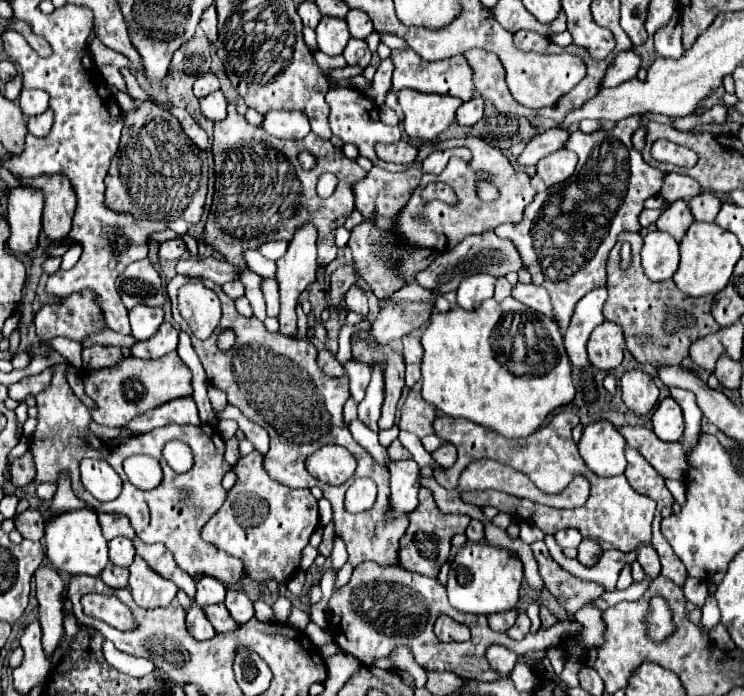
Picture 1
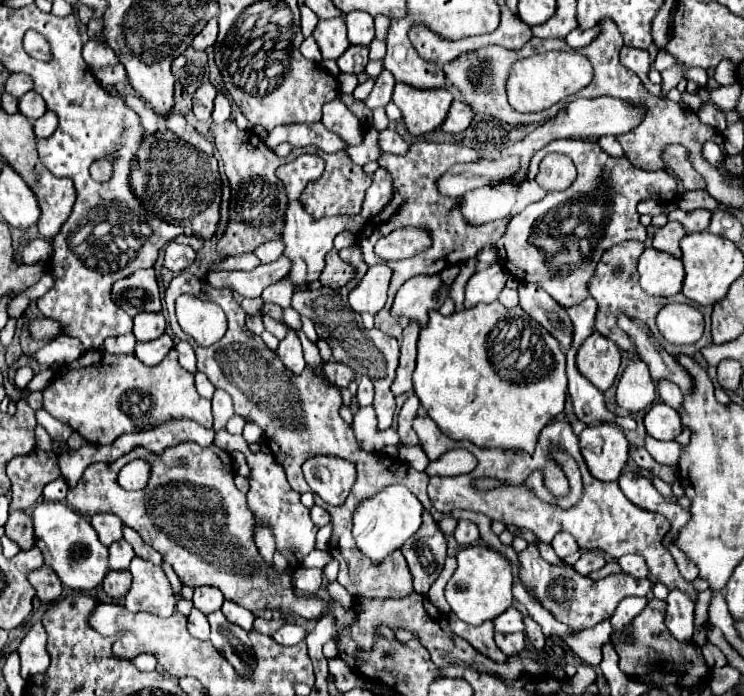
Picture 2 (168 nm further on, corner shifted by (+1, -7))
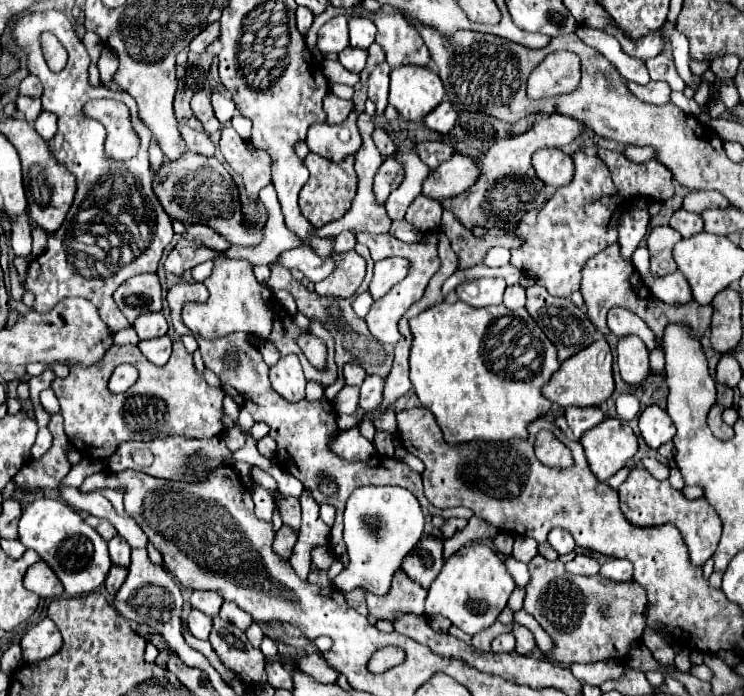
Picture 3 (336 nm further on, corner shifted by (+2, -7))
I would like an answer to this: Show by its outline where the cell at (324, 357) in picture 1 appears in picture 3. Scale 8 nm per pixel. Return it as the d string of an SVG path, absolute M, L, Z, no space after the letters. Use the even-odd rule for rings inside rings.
M346 363L342 367L342 373L344 373L344 379L346 379L346 385L356 385L356 387L360 387L364 377L366 377L364 369L360 365L354 365L354 363Z

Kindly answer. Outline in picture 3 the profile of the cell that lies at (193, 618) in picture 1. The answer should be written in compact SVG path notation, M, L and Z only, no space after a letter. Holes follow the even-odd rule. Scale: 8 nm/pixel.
M192 609L192 613L188 615L188 627L196 639L208 639L210 629L212 629L212 617L204 615L202 611Z

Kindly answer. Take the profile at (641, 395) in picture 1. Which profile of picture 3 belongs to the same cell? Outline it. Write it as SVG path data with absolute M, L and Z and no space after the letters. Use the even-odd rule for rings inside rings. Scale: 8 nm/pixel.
M630 335L618 341L618 369L622 379L632 387L642 385L650 375L648 349L638 337Z

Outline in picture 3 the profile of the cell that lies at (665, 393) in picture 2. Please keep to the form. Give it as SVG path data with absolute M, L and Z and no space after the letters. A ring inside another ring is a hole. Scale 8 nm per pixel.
M658 339L658 349L650 353L650 367L652 367L652 375L664 377L664 353L662 353L662 341Z

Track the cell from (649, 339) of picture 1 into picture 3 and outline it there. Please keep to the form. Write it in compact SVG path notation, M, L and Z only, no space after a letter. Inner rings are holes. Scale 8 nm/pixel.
M612 245L608 249L604 249L600 255L594 255L584 265L580 293L584 297L586 313L592 321L592 325L602 335L610 333L610 329L606 325L606 313L608 313L610 307L624 307L624 309L636 313L640 319L644 319L650 325L650 329L656 333L658 339L664 335L664 329L672 323L686 325L690 335L696 337L696 339L702 339L704 333L710 329L710 317L712 317L712 307L710 305L700 305L696 301L690 301L688 305L664 305L664 301L652 297L652 293L642 283L640 275L636 273L634 265L620 255L620 245Z

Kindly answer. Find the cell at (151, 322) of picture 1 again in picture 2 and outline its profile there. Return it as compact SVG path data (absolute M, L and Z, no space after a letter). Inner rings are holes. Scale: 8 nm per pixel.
M139 313L135 317L133 335L137 341L153 341L165 333L163 313Z

